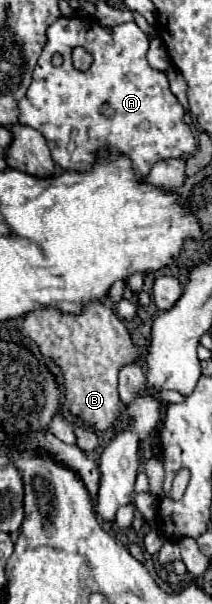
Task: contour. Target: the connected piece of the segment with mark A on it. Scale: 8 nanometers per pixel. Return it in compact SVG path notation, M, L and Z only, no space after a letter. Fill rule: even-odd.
M72 16L72 18L58 18L58 20L48 28L46 34L48 34L48 42L44 44L44 50L42 50L42 54L40 54L40 58L38 58L38 64L36 64L34 72L32 72L32 84L30 84L26 96L20 100L18 106L20 106L20 122L26 124L26 126L32 126L34 130L38 130L38 132L46 138L48 148L50 148L50 152L52 152L52 160L54 160L62 170L74 170L74 168L78 168L78 172L82 172L82 168L90 168L90 160L94 160L94 148L102 148L102 144L106 144L106 148L114 148L114 152L122 152L122 154L130 156L130 158L134 160L134 170L136 170L138 176L142 176L142 178L148 176L152 164L158 162L158 160L184 158L184 156L190 156L190 154L196 152L194 134L192 134L190 126L184 124L184 120L182 120L184 108L180 106L180 102L176 100L176 96L170 92L166 74L150 68L150 64L148 64L148 60L146 60L148 36L136 26L136 22L126 22L126 24L120 24L120 26L102 26L102 24L98 24L98 22L94 20L94 16ZM74 46L82 46L82 48L86 48L86 50L92 54L94 64L90 66L90 70L80 72L80 70L76 70L76 68L72 66L70 54L72 54L72 48L74 48ZM54 54L62 54L64 62L62 62L60 66L52 66L50 58L52 58Z

